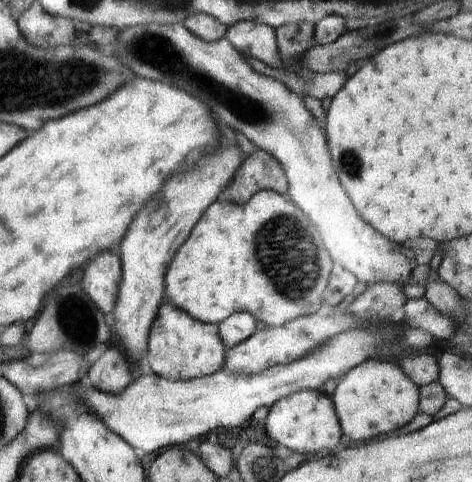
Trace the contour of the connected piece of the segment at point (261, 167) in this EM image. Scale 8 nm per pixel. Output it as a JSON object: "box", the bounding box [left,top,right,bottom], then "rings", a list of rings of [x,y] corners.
{"box":[224,148,288,204],"rings":[[[250,148],[236,180],[228,190],[224,190],[224,198],[228,202],[244,204],[250,200],[252,194],[259,190],[270,189],[278,194],[286,195],[288,182],[280,163],[264,149]]]}

